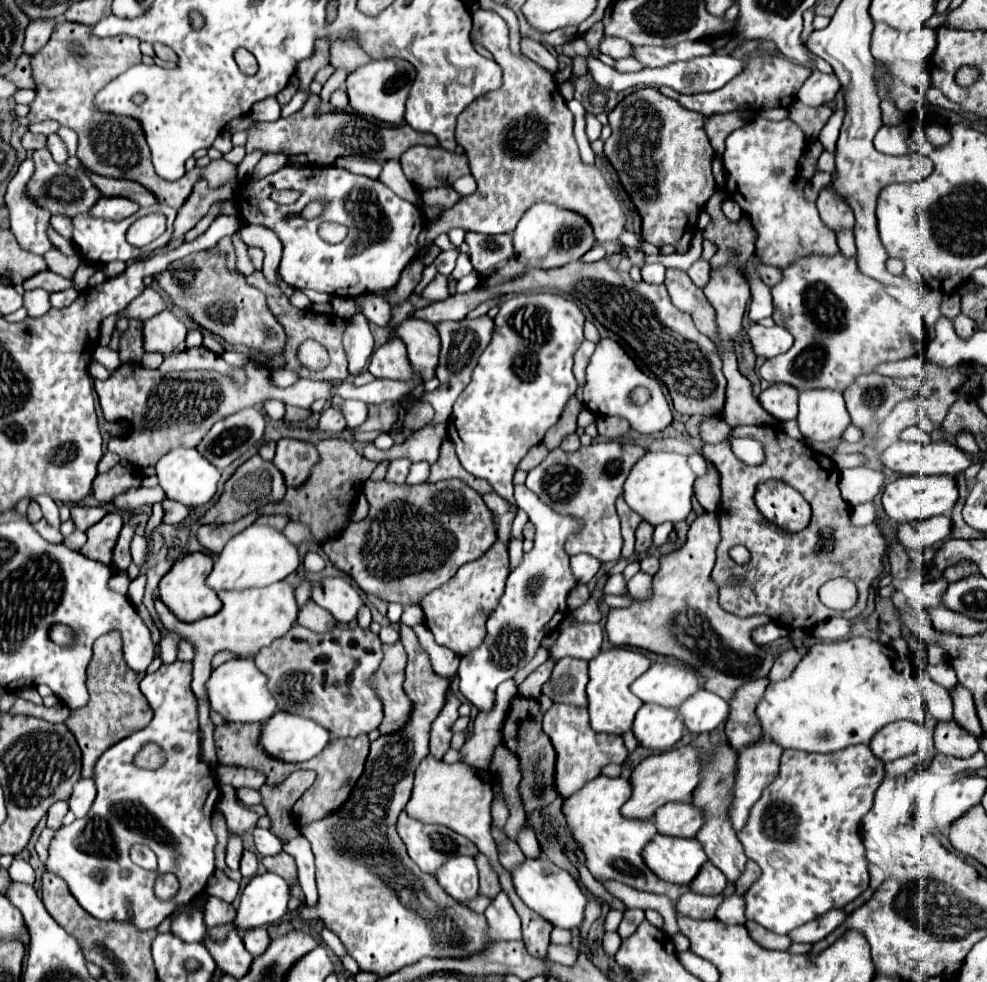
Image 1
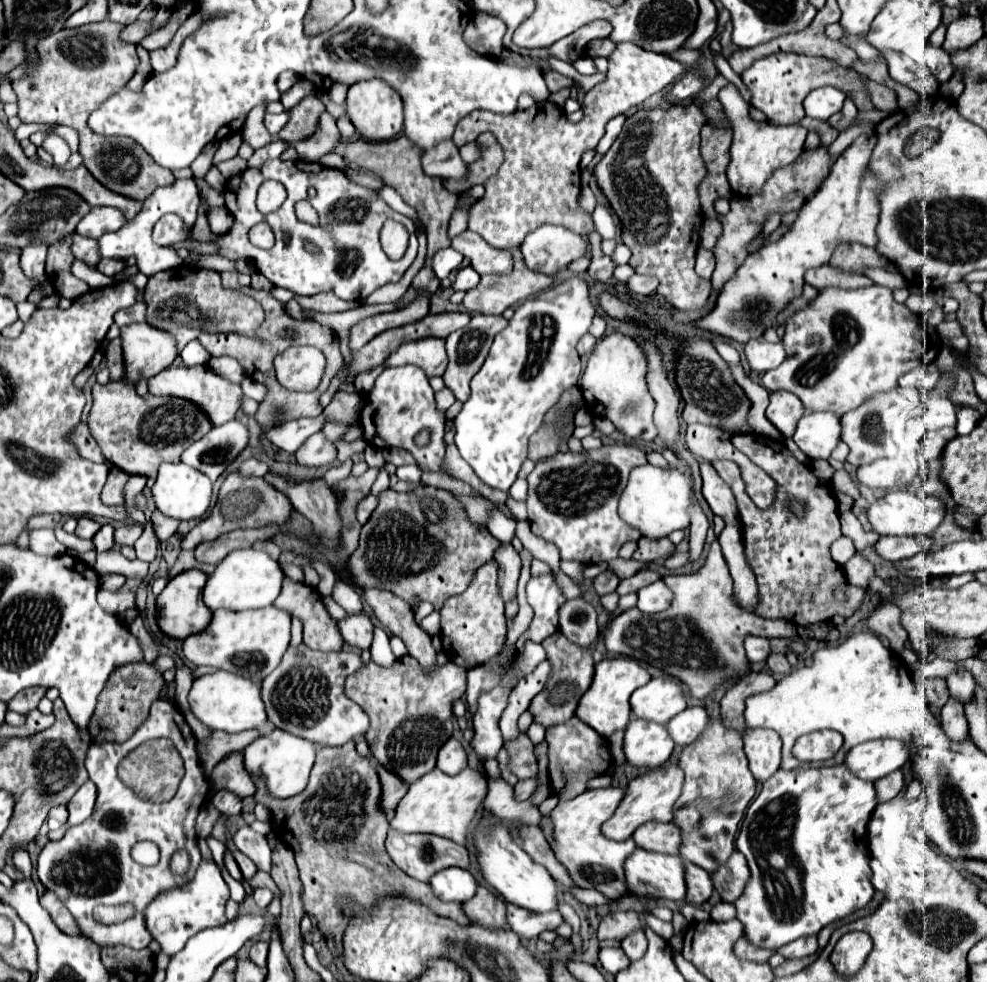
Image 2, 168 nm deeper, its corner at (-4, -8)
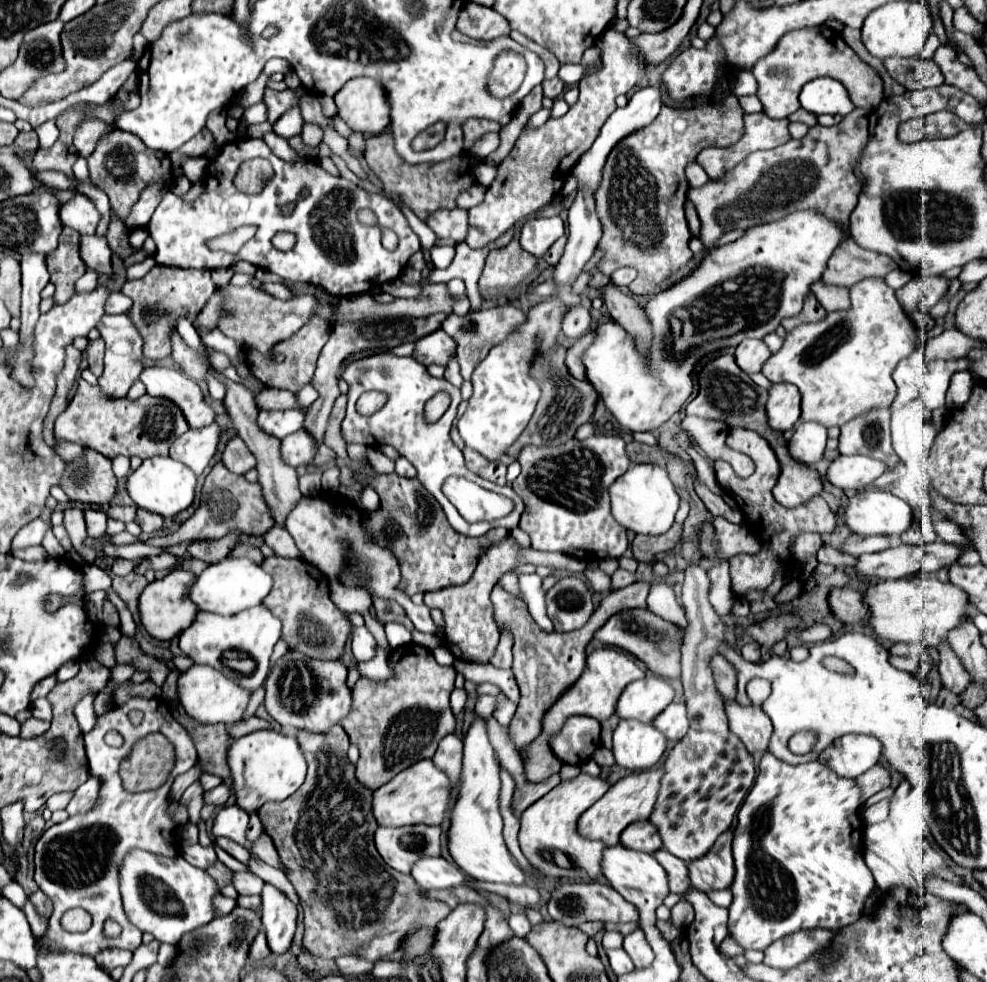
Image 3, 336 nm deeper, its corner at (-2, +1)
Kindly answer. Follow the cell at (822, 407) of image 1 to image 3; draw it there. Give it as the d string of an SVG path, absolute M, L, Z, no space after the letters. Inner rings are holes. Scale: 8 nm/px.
M800 420L788 442L788 450L798 462L812 466L824 456L826 438L828 438L826 426L820 426L818 422Z

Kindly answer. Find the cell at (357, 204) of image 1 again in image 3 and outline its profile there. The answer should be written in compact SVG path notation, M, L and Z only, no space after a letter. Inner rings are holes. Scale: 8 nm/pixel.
M238 138L232 144L220 148L210 160L206 176L208 192L194 202L184 202L168 192L148 222L148 232L156 242L156 262L176 268L228 268L236 260L246 260L258 268L270 270L290 282L308 282L324 288L332 296L362 294L364 284L380 286L402 274L408 258L420 250L420 240L410 228L406 216L384 196L366 192L354 182L332 176L314 162L284 162L272 154L272 150L258 138ZM266 158L272 162L274 176L264 182L262 192L246 194L236 188L234 174L244 160ZM310 188L308 198L300 198L300 190ZM286 202L296 202L292 216L280 216L278 208ZM370 208L376 216L374 226L366 226L358 220L358 212ZM240 226L256 226L256 238L248 240L238 254L214 252L208 248L208 238L228 234ZM280 230L296 234L296 246L290 252L278 252L272 246L272 236ZM382 230L394 230L398 246L386 250L382 246Z

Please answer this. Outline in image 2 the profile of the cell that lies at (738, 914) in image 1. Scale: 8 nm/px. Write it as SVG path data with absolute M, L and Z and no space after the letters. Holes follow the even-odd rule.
M722 901L722 903L718 903L718 905L712 907L710 915L712 915L714 921L730 921L730 919L736 917L736 909L734 909L732 903L724 903Z

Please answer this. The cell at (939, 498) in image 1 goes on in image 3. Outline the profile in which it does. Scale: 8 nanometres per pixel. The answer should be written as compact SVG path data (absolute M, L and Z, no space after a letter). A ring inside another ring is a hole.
M868 488L848 500L846 522L852 532L862 536L900 536L912 526L912 506L886 490Z

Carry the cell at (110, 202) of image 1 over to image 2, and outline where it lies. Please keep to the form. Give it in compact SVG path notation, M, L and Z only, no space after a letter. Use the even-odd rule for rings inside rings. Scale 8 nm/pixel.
M92 207L86 217L80 219L76 233L92 239L102 237L108 231L118 231L126 223L124 215L114 207Z

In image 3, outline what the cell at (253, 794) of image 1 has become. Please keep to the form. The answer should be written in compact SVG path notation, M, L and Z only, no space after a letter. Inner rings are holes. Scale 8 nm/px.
M220 784L208 792L204 792L204 802L208 804L216 804L216 806L224 806L226 800L230 798L230 788L226 784Z

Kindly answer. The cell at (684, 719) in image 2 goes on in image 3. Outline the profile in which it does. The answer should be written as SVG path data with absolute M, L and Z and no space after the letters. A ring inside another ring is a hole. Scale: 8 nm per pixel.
M684 702L670 704L658 718L654 720L654 726L666 734L668 740L680 740L688 732L688 710Z

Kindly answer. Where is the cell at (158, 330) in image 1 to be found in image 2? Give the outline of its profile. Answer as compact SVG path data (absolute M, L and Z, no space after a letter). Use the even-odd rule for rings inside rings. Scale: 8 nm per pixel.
M134 323L130 327L120 327L122 355L124 355L124 381L138 383L140 379L150 379L176 359L176 341L170 333L150 327L148 323Z

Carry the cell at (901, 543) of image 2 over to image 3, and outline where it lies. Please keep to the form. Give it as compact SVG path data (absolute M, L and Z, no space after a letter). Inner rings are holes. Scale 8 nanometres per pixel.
M852 534L842 550L846 554L852 554L852 556L860 556L860 554L868 554L868 552L882 552L888 548L888 542L890 538L888 536L860 536L860 534Z

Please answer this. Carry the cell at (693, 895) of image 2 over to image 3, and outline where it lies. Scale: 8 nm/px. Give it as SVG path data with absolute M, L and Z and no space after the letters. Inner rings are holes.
M658 850L654 856L664 866L664 870L668 870L670 890L676 892L676 894L686 894L692 888L688 864L684 860L680 860L680 858L676 858L674 854L670 854L668 850Z

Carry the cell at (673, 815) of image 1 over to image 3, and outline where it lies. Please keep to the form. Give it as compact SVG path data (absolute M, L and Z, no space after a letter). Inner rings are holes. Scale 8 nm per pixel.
M650 820L632 822L622 832L620 842L622 842L622 846L628 846L628 848L634 848L640 852L652 852L652 854L662 848L662 838Z

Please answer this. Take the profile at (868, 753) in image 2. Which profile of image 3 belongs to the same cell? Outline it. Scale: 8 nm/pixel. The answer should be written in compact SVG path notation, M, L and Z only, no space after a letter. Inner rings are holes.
M846 734L832 742L832 746L818 756L818 760L832 766L832 770L844 778L858 778L872 766L880 764L882 750L884 746L876 736Z

